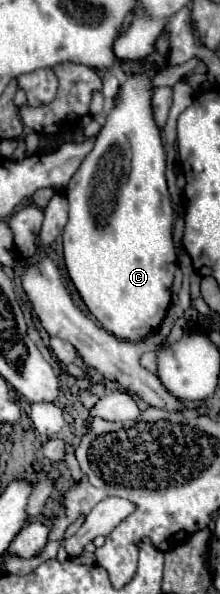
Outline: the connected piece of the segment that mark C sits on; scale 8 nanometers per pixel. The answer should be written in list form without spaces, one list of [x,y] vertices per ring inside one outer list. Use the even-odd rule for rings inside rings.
[[[132,75],[122,85],[118,105],[108,115],[94,149],[66,187],[70,217],[62,234],[63,256],[74,287],[100,325],[118,339],[138,341],[160,327],[170,305],[170,287],[178,259],[172,243],[174,211],[166,187],[166,155],[160,129],[152,123],[152,87],[144,75]]]

